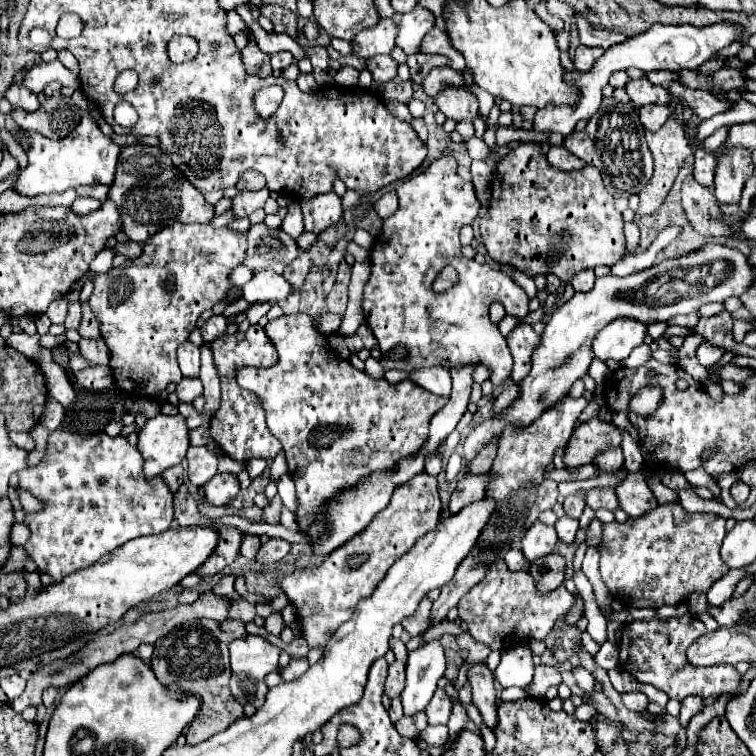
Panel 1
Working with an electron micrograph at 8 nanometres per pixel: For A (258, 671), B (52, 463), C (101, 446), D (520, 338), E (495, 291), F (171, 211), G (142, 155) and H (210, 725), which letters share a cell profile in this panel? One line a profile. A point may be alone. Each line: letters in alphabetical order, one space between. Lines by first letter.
A
B C
D
E
F G
H

